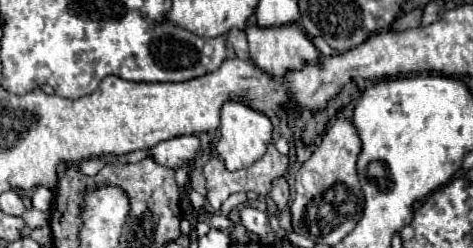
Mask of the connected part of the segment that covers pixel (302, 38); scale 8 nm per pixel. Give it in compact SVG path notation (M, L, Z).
M249 23L245 29L249 55L257 67L267 71L271 77L283 77L291 69L301 69L307 63L317 61L319 51L313 47L309 37L299 25L277 25L277 27L261 27L257 23Z

